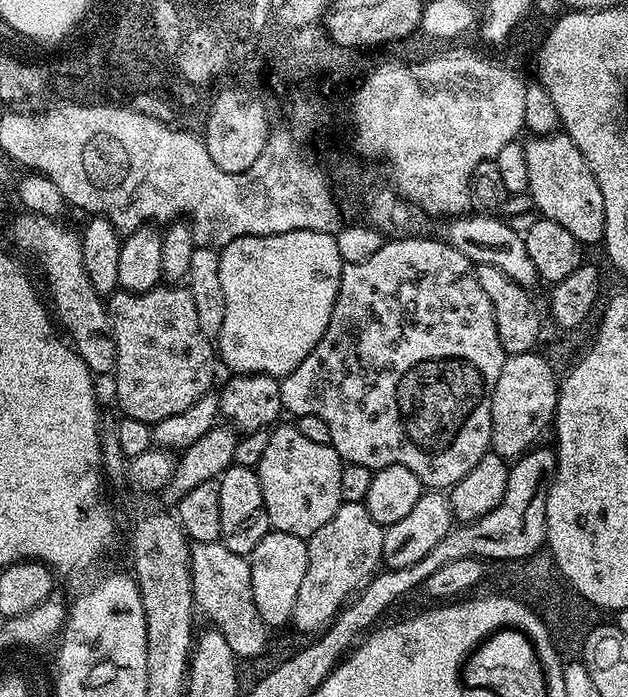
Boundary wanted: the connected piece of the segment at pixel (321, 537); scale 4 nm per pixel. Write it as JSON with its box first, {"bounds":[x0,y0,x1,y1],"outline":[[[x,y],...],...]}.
{"bounds":[291,503,384,634],"outline":[[[341,503],[339,510],[314,535],[307,537],[308,565],[306,574],[302,578],[302,586],[298,590],[298,602],[294,602],[291,623],[296,624],[295,631],[312,632],[316,634],[336,619],[337,612],[351,601],[352,597],[364,587],[366,581],[375,576],[381,567],[384,555],[382,554],[382,538],[384,528],[374,518],[370,518],[370,510],[363,504]]]}

